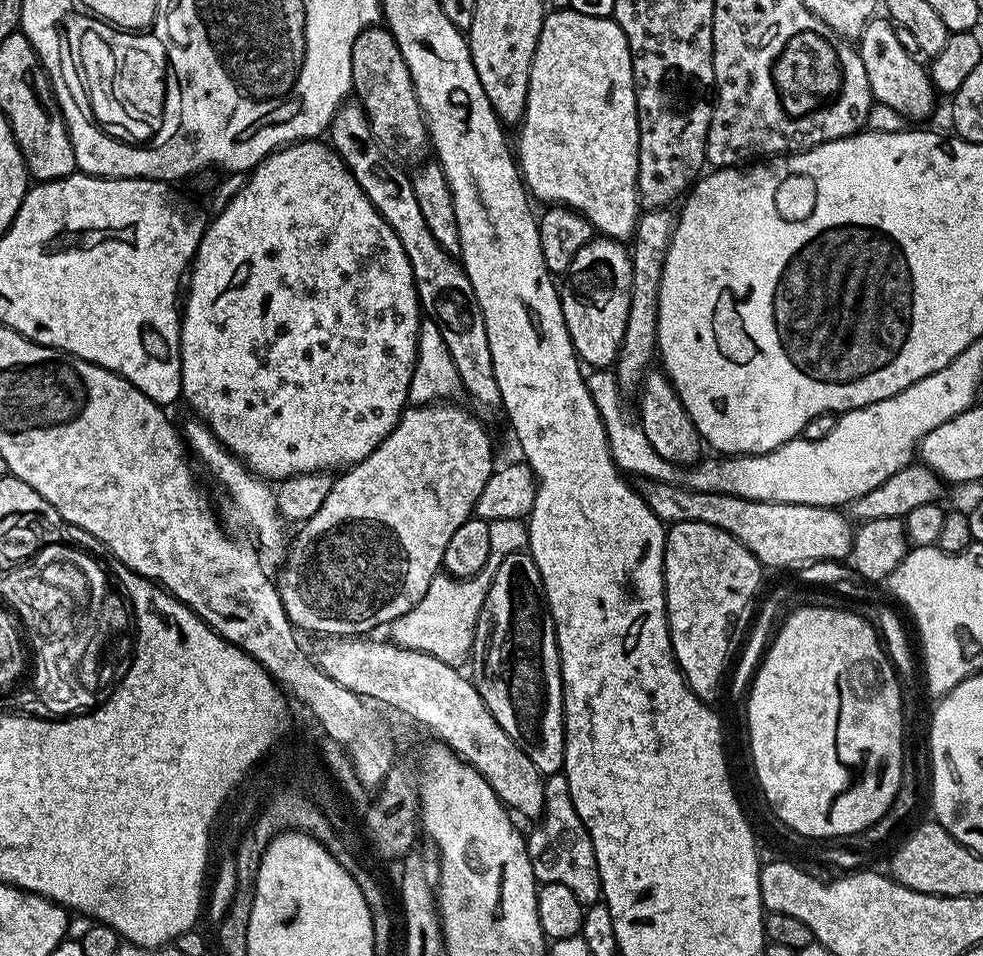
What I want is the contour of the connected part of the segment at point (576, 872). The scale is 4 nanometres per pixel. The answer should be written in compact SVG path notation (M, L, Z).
M563 771L549 775L544 781L544 812L538 823L540 825L526 836L530 862L537 881L540 884L567 886L574 898L578 898L578 902L585 906L597 903L602 893L594 846L582 818L578 818L578 810L574 810L570 786Z

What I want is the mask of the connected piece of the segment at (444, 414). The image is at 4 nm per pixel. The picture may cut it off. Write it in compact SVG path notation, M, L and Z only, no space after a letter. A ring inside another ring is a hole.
M420 402L415 406L405 408L391 434L362 462L341 471L333 479L330 494L326 494L326 502L322 502L318 514L314 514L314 518L299 525L297 532L300 533L297 534L292 549L290 549L291 544L287 549L289 552L288 557L284 560L284 569L281 570L280 576L278 575L282 606L297 629L305 628L308 632L325 632L323 635L328 638L364 636L371 633L368 631L378 627L379 624L391 625L393 620L413 610L414 606L421 602L431 580L441 571L450 537L454 535L454 530L458 530L458 526L462 526L462 522L473 519L478 494L482 494L482 486L486 486L486 482L492 477L494 471L492 440L488 437L487 430L466 409L459 408L458 405L452 403L456 402ZM387 604L388 612L380 612Z

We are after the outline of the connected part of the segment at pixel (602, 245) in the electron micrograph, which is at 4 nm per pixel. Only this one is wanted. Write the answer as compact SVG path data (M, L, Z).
M613 238L592 239L570 262L566 273L568 292L560 292L560 305L576 355L587 367L588 364L592 368L615 365L622 334L626 334L626 314L630 314L631 277L629 249Z

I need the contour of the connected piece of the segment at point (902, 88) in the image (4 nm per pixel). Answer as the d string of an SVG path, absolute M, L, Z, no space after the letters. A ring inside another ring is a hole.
M873 18L862 30L858 41L858 51L862 58L862 66L866 66L866 78L870 82L870 90L875 103L891 106L898 110L909 121L920 120L932 112L938 93L932 87L932 77L929 69L924 68L908 52L902 42L898 42L896 28L887 19Z

